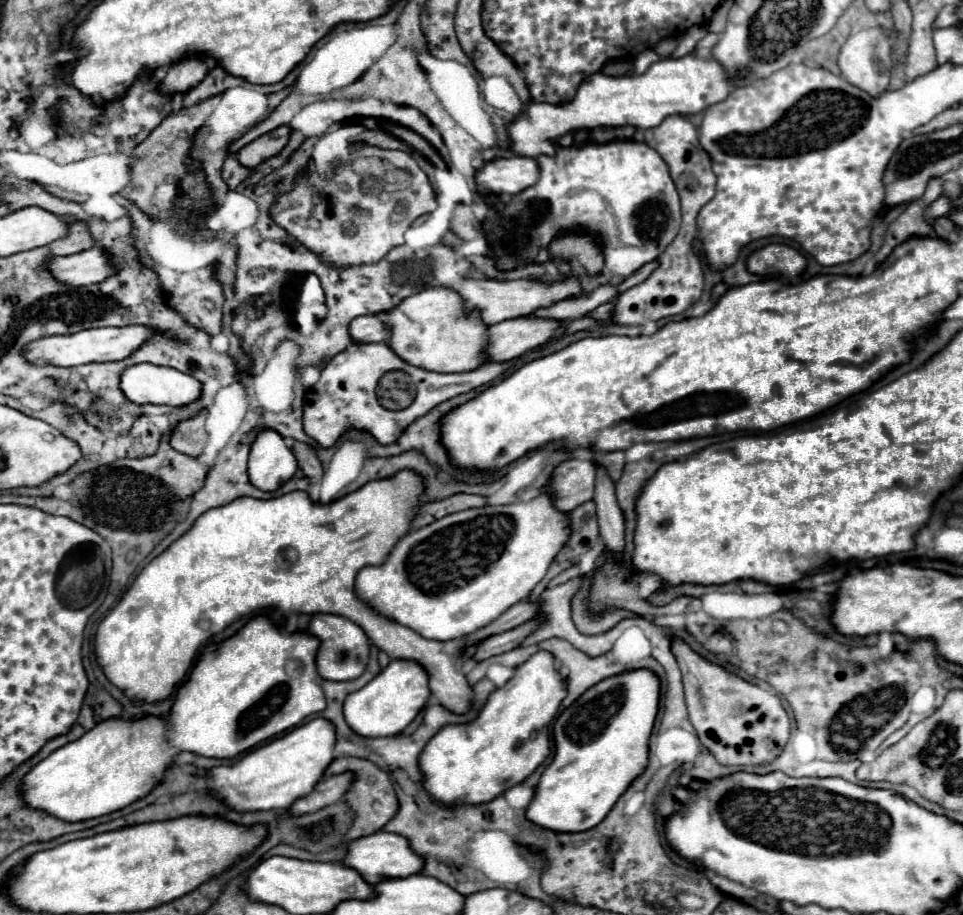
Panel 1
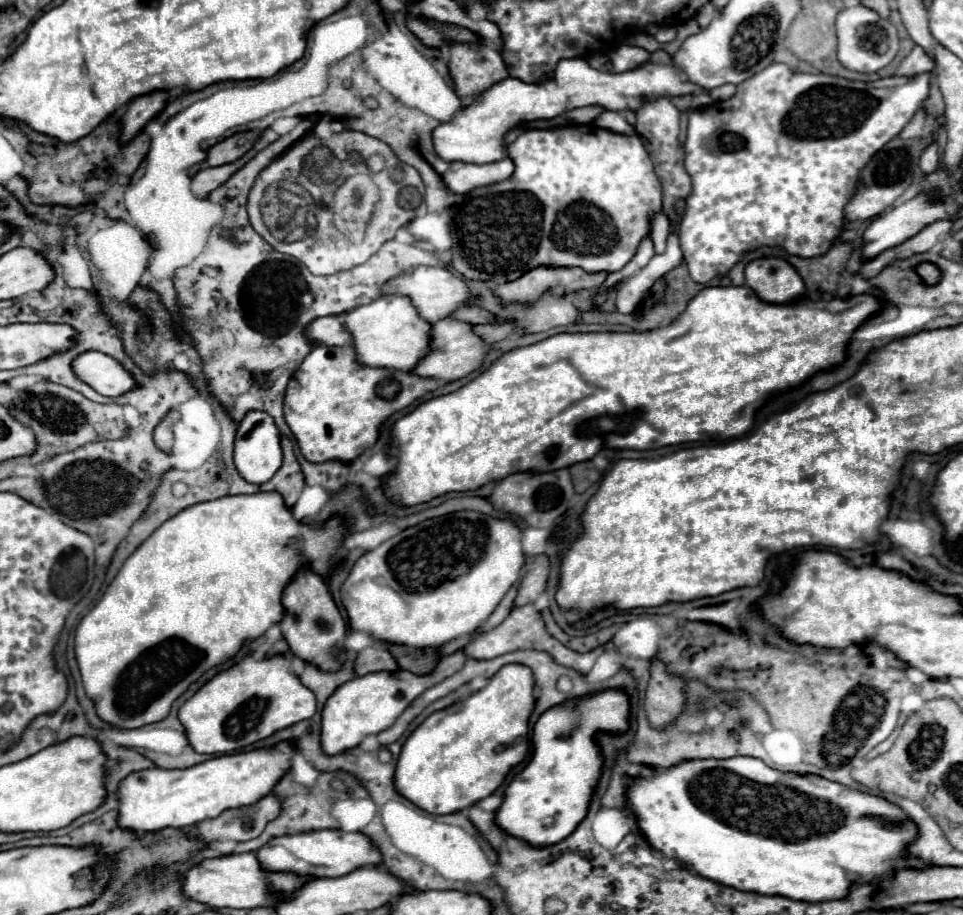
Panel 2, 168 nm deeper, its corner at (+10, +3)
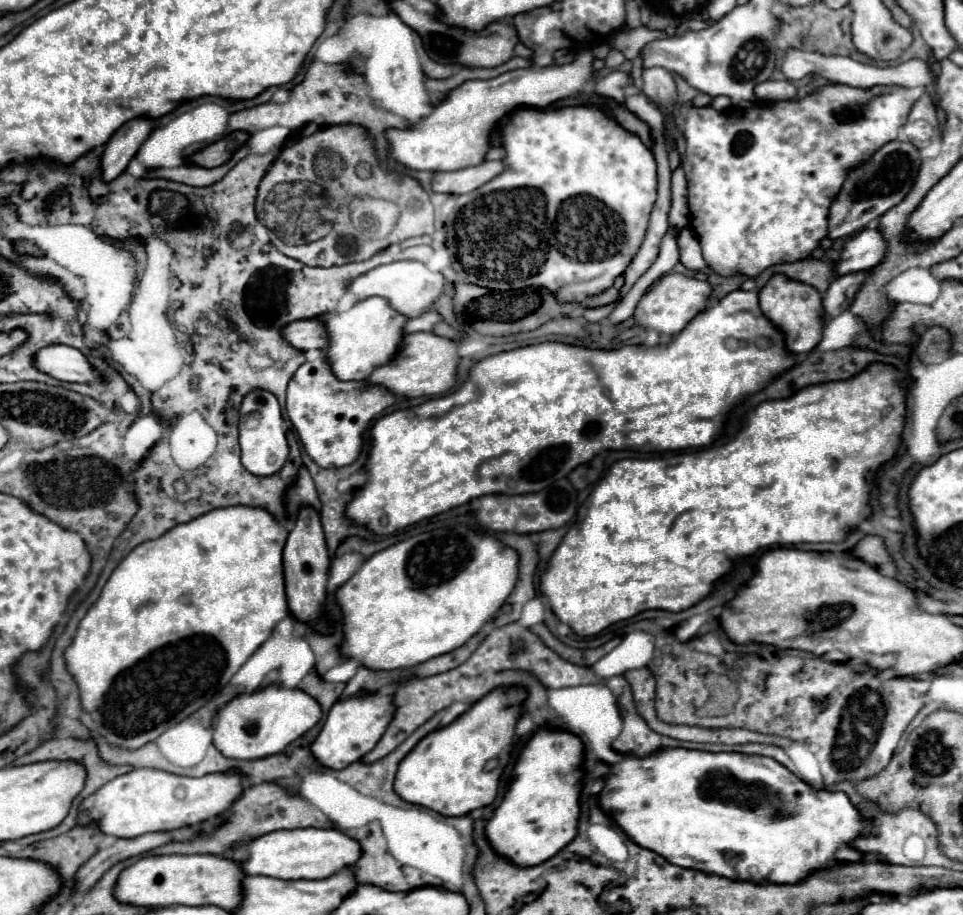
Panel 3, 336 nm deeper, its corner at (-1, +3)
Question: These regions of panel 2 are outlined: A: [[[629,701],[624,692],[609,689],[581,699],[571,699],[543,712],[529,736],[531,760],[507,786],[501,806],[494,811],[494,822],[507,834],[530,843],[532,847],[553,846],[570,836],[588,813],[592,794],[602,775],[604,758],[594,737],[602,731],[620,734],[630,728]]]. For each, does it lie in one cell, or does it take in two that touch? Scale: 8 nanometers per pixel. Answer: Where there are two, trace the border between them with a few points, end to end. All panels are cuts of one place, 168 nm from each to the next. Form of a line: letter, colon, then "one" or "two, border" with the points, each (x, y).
A: one

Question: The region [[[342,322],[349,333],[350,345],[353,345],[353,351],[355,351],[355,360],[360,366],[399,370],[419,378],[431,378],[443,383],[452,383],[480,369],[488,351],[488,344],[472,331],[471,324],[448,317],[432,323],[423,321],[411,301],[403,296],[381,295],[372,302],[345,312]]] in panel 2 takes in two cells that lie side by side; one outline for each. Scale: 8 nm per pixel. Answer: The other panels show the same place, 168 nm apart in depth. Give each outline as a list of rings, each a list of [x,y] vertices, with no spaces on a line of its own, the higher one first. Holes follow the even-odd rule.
[[[385,294],[343,314],[343,327],[350,336],[355,360],[360,366],[388,368],[410,373],[428,353],[431,323],[419,317],[411,301],[403,296]]]
[[[448,317],[443,318],[438,322],[431,323],[428,353],[419,359],[410,373],[419,376],[419,378],[431,378],[443,383],[452,383],[454,380],[469,376],[474,370],[480,369],[487,351],[488,344],[472,331],[471,324]]]

